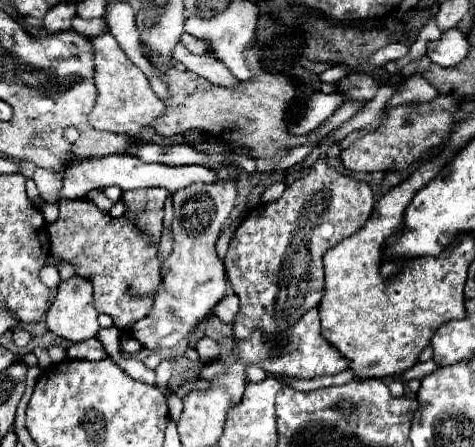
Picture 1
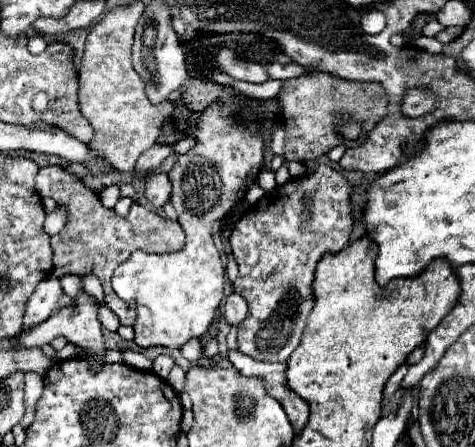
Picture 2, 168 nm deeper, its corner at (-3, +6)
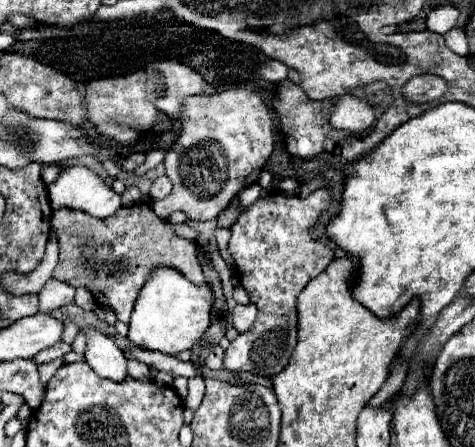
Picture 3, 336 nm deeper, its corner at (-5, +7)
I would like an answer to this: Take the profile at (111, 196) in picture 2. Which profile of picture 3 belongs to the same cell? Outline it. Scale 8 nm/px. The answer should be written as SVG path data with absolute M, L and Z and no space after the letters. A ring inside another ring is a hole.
M79 165L66 168L58 180L48 186L48 194L54 210L68 206L96 218L108 218L122 206L120 196L104 186L98 174Z

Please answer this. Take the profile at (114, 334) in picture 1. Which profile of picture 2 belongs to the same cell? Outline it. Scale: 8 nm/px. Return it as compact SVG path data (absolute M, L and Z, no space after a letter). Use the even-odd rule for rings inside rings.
M100 307L100 311L98 311L98 319L100 319L102 327L108 329L108 331L116 331L116 329L120 327L120 321L118 321L116 313L110 311L108 307Z

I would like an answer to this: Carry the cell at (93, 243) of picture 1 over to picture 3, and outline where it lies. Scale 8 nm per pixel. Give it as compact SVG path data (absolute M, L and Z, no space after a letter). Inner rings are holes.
M148 204L118 208L114 216L104 220L88 216L86 212L60 208L52 212L52 224L60 242L60 256L58 266L54 268L54 278L74 288L88 288L100 306L110 306L116 312L120 322L130 322L136 294L142 288L140 284L146 282L148 270L156 268L158 264L176 268L194 284L206 282L196 258L196 242L178 238L162 224Z

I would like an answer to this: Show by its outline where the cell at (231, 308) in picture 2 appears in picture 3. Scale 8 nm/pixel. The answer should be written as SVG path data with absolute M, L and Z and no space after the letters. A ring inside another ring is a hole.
M236 304L234 308L234 328L238 332L246 332L250 330L250 326L256 320L256 306L254 304Z

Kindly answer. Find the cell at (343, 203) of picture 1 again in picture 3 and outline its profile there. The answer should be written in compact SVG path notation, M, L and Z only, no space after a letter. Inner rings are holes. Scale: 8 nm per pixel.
M330 188L314 190L306 198L274 192L256 200L230 228L232 236L228 250L236 262L242 288L258 308L258 318L248 332L238 334L238 338L230 342L224 356L226 370L274 376L288 364L298 342L298 294L312 278L324 272L334 258L334 252L312 236L318 218L330 208L330 204Z

